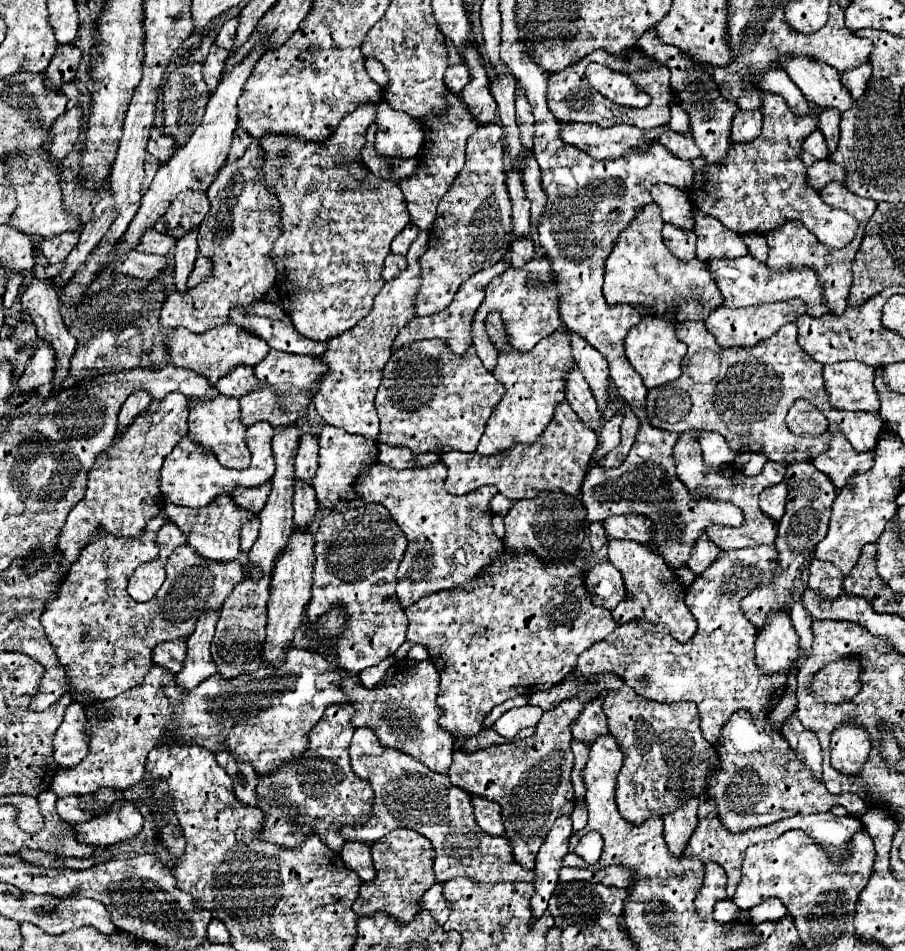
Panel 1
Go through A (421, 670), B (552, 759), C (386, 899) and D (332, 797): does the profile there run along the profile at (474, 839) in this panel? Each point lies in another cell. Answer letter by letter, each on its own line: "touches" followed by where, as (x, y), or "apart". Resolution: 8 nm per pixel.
A: touches (401, 750)
B: touches (513, 855)
C: touches (423, 836)
D: touches (363, 780)

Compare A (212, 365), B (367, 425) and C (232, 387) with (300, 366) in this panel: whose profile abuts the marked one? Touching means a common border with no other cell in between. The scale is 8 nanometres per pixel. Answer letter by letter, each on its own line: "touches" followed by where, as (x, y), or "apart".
A: touches (262, 360)
B: touches (318, 379)
C: touches (254, 388)

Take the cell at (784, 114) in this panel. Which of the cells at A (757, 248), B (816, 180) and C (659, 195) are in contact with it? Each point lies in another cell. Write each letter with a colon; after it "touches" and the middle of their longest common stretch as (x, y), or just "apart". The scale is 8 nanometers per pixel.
A: touches (754, 233)
B: touches (809, 183)
C: touches (689, 199)

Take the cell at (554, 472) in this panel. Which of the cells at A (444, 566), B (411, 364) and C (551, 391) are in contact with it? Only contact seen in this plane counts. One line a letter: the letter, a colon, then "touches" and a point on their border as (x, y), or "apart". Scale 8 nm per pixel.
A: touches (462, 494)
B: touches (459, 450)
C: touches (524, 443)

